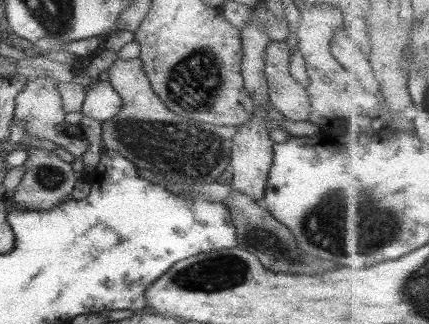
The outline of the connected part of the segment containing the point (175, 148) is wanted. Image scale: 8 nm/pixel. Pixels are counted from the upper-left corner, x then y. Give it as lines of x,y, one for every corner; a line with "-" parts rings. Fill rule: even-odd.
138,57
116,59
106,70
108,84
121,98
121,107
116,117
100,122
103,148
120,154
136,168
150,170
160,178
164,188
175,195
189,199
200,197
196,191
182,188
180,184
214,182
229,164
232,137
237,127
214,126
170,113
149,85

